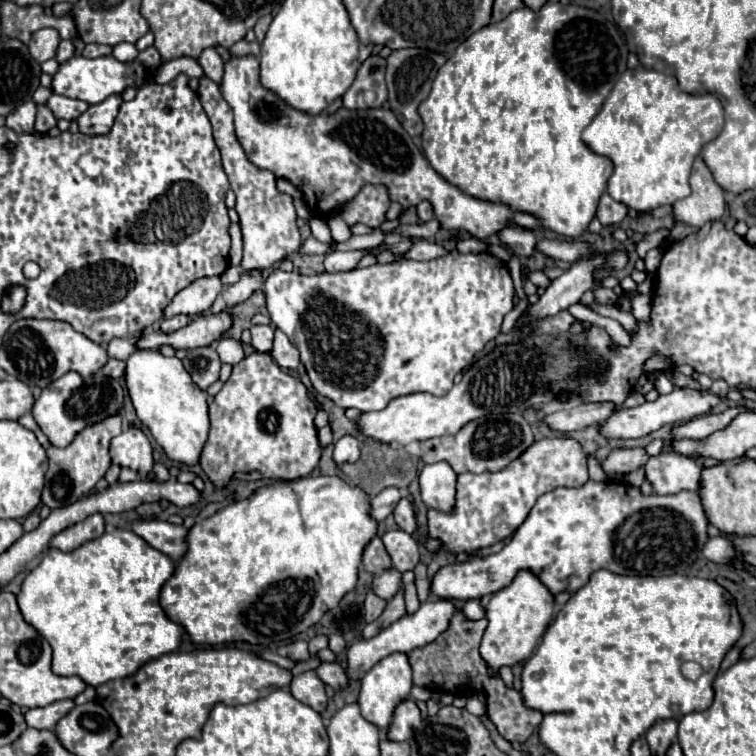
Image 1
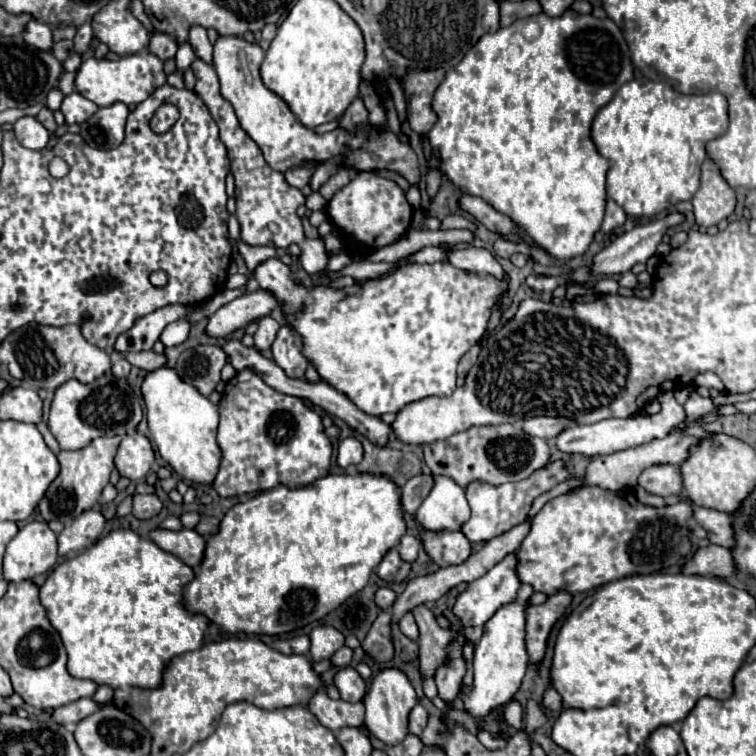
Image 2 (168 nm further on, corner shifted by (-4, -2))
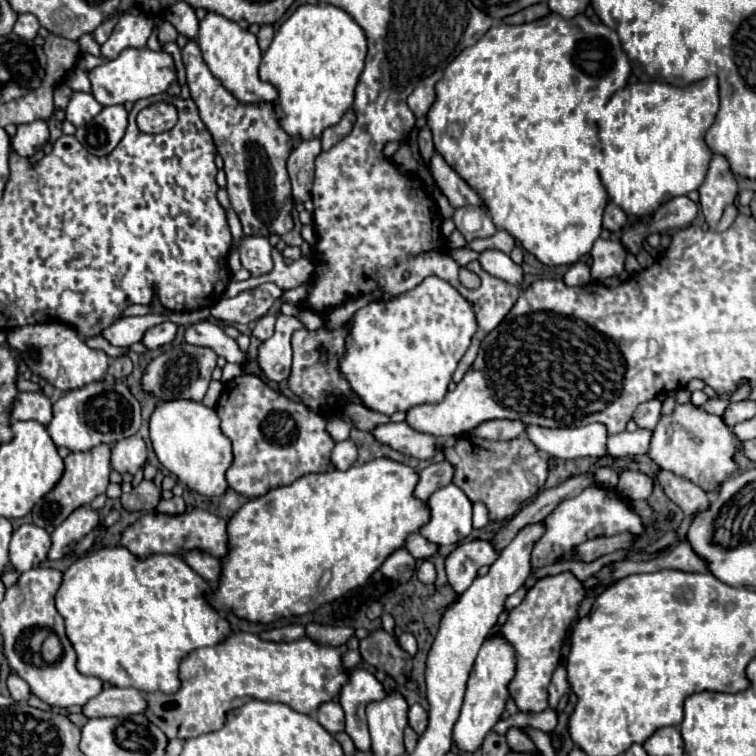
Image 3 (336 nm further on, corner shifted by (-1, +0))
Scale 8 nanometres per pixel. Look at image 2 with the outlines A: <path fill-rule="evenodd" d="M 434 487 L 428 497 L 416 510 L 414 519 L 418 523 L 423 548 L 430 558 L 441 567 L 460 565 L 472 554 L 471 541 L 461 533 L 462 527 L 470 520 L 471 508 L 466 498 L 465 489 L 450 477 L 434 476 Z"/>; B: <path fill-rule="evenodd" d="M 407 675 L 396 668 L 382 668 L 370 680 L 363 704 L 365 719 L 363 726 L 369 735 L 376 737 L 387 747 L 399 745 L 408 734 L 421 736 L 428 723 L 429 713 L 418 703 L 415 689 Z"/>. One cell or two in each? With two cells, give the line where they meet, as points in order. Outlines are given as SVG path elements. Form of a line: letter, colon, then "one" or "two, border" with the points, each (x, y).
A: two, border (419, 527), (421, 526), (433, 532), (444, 530), (460, 531)
B: two, border (417, 702), (408, 714), (407, 729), (409, 733)

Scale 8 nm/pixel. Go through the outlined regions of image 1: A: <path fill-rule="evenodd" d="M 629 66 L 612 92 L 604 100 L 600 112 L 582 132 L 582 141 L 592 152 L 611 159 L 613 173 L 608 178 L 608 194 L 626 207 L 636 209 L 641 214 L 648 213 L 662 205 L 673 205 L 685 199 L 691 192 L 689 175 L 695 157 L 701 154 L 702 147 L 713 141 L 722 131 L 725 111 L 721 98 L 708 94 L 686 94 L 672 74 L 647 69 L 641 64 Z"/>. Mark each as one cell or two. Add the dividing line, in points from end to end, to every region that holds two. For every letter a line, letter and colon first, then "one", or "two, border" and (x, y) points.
A: one

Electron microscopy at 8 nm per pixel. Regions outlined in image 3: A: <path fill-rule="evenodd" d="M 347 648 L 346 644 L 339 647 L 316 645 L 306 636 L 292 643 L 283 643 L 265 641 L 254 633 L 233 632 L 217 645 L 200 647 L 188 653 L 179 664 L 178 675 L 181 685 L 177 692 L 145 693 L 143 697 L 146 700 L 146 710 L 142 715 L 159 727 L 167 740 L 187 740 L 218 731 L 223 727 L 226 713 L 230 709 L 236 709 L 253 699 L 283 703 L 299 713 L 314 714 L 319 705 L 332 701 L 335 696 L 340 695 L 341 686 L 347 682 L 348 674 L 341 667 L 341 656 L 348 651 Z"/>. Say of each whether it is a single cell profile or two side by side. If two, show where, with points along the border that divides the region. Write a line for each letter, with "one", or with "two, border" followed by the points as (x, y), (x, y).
A: one

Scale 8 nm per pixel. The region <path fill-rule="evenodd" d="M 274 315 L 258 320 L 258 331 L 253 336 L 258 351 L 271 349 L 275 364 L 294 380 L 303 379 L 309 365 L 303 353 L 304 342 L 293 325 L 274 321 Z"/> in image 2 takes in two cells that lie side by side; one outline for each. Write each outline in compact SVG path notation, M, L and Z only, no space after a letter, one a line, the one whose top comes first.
M274 315L266 316L263 319L258 320L258 331L253 336L255 342L255 348L258 351L265 351L271 349L276 334L280 330L281 323L274 321Z
M281 323L276 334L271 352L275 364L282 368L283 373L294 380L303 379L309 365L308 358L303 353L304 342L293 325Z

